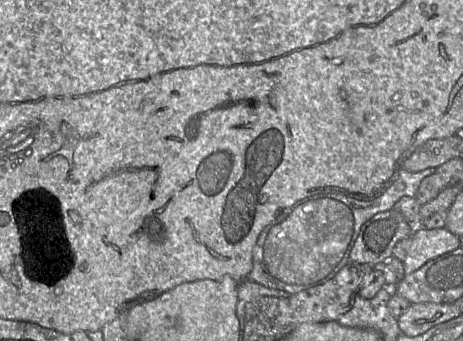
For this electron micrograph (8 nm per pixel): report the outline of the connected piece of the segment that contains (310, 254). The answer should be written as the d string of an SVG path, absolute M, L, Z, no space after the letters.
M431 167L419 172L409 172L401 168L387 190L371 201L356 200L344 194L319 194L287 210L282 210L261 232L253 249L253 267L246 280L289 294L327 282L350 262L350 251L361 226L375 214L392 209L403 196L414 197L421 181L435 173L436 169Z

